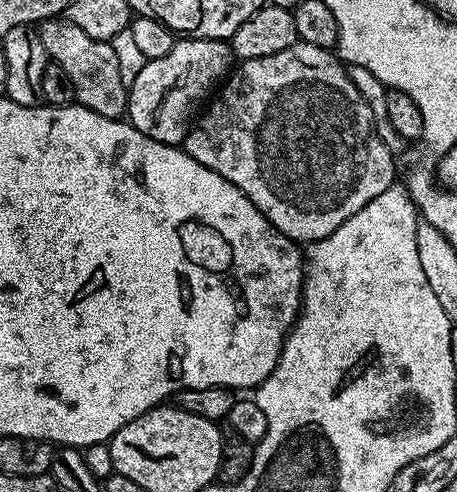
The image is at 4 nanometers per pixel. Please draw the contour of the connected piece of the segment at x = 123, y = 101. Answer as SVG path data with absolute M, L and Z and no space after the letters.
M63 16L48 18L40 23L39 33L48 61L59 64L67 71L71 84L75 84L75 102L78 106L91 108L99 116L124 119L129 105L129 92L119 76L119 59L115 56L112 42L95 40Z

